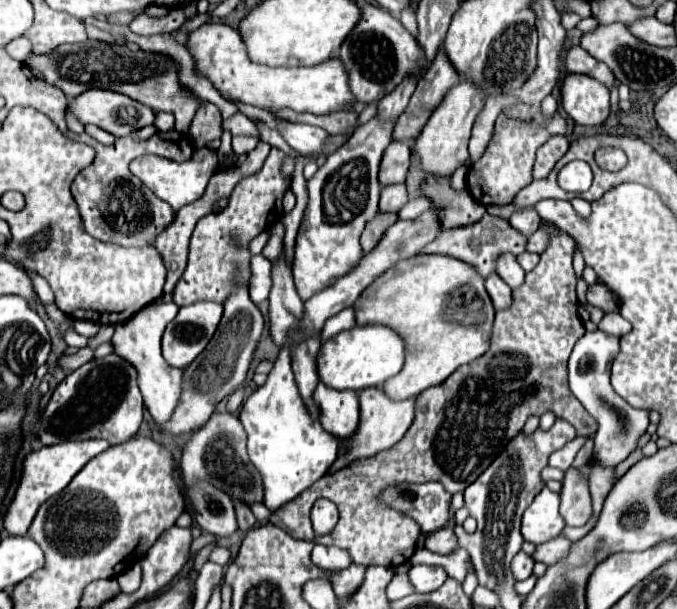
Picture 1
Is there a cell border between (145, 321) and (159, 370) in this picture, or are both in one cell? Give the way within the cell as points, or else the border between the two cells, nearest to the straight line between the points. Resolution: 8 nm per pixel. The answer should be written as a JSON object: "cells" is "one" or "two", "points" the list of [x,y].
{"cells":"one","points":[[151,346]]}

